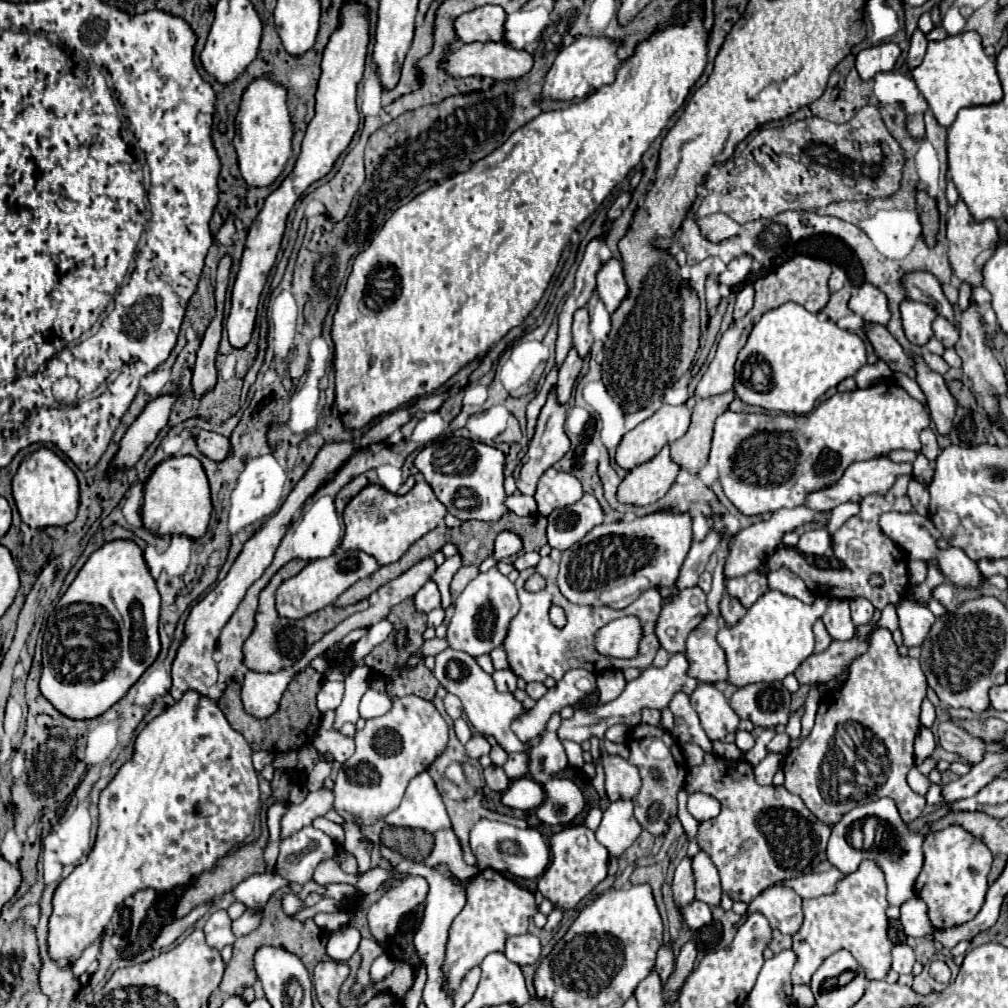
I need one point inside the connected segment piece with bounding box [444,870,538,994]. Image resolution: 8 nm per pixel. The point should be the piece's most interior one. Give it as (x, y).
(496, 908)

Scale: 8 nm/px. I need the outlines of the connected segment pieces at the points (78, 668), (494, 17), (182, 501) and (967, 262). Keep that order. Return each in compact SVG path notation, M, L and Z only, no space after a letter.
M112 540L106 542L104 546L100 546L96 552L90 554L90 558L86 560L86 564L82 566L82 570L78 572L76 580L70 584L70 588L66 590L66 594L58 600L54 612L48 616L46 622L46 630L44 630L44 644L42 644L42 678L40 678L40 692L66 716L76 718L76 720L86 720L86 718L96 718L102 712L106 712L110 706L114 706L120 698L126 696L126 692L130 690L132 684L136 684L136 680L144 674L144 670L148 666L152 666L152 662L156 660L158 652L160 652L160 640L158 640L158 612L160 612L160 594L156 588L156 582L144 562L142 550L136 542L132 540Z
M480 6L454 20L456 38L462 42L500 42L506 12L500 6Z
M172 456L156 466L144 490L144 504L142 504L144 528L160 536L184 534L188 538L200 538L208 528L210 514L212 514L212 502L210 502L208 478L198 458Z
M958 198L956 206L948 212L948 240L950 240L950 266L954 276L962 282L978 286L982 274L976 270L976 256L990 246L992 240L998 240L998 228L994 220L982 220L976 224L968 206Z

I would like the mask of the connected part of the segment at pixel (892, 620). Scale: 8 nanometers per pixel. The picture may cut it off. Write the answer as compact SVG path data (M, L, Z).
M888 604L882 610L882 618L878 620L876 628L888 628L890 632L894 632L898 628L898 616L896 616L896 606L894 604Z

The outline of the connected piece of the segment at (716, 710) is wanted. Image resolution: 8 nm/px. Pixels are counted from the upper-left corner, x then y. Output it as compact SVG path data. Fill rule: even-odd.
M700 682L690 694L690 702L710 740L722 740L728 732L738 728L738 714L730 708L728 700L714 684Z

